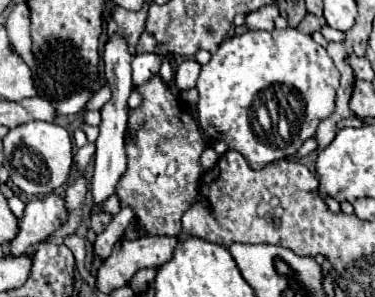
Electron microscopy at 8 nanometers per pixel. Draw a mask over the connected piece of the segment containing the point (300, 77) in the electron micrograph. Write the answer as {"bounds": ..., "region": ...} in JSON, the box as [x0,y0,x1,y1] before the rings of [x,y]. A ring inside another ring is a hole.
{"bounds":[197,27,339,169],"region":[[[293,27],[247,31],[239,37],[225,39],[211,61],[201,67],[197,79],[197,119],[211,141],[223,141],[217,137],[217,129],[251,129],[255,141],[233,141],[233,137],[227,137],[225,143],[233,151],[243,153],[253,169],[261,169],[293,155],[303,141],[315,135],[317,125],[335,109],[337,87],[339,71],[327,51],[315,43],[311,35],[303,35]],[[289,93],[293,93],[299,103],[289,103]],[[271,105],[277,107],[277,119],[271,115]],[[279,107],[285,107],[285,125],[279,117]]]}

